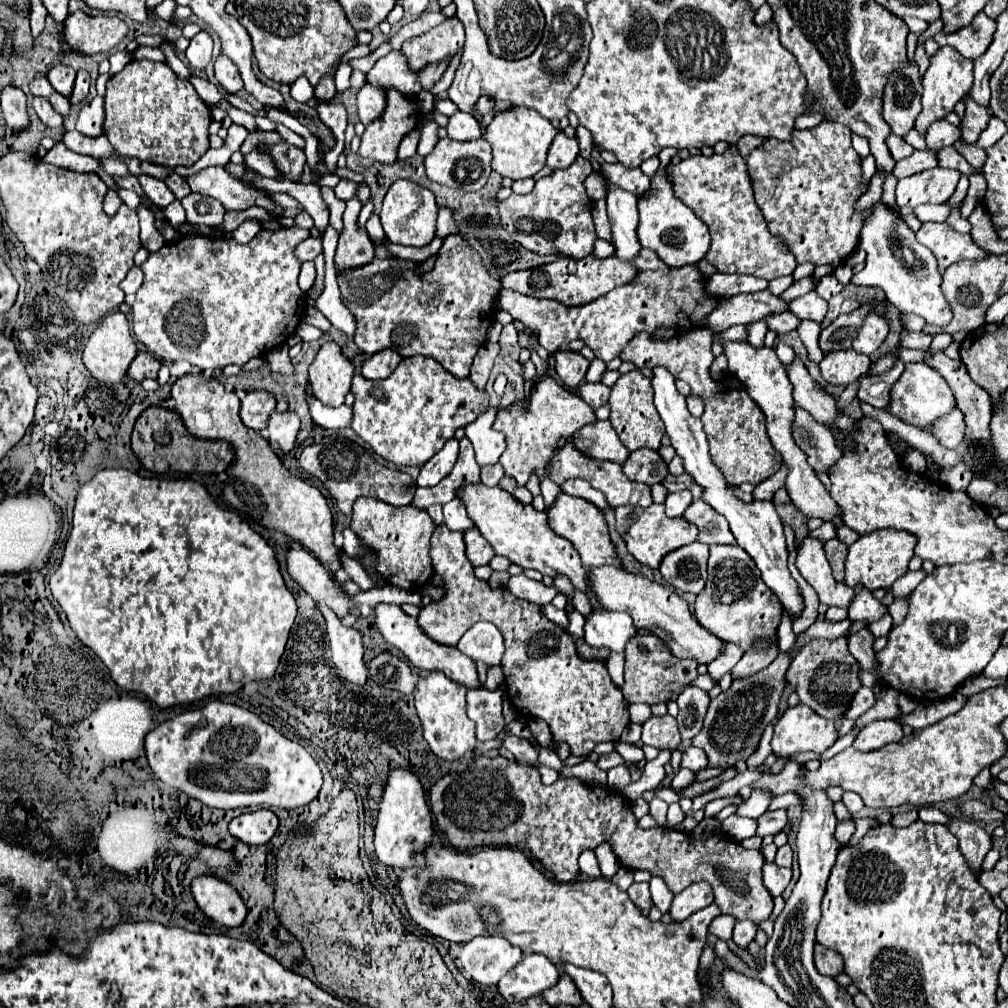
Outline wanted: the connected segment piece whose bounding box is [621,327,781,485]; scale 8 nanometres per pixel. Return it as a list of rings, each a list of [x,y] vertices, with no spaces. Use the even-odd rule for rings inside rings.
[[[707,327],[687,331],[675,341],[651,341],[651,335],[643,331],[625,345],[625,349],[621,351],[621,359],[635,363],[637,369],[667,365],[667,369],[675,373],[675,379],[687,381],[691,387],[691,395],[701,397],[705,403],[705,413],[701,415],[701,421],[709,441],[709,455],[717,469],[723,473],[725,481],[731,485],[757,485],[781,469],[781,459],[767,437],[765,413],[749,397],[745,387],[737,379],[733,379],[733,387],[729,387],[727,381],[715,381],[711,377],[709,367],[715,359],[711,353],[711,337],[713,333]]]

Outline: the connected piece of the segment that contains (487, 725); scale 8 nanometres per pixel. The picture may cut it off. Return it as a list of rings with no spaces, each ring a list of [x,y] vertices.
[[[469,689],[467,691],[467,715],[477,725],[477,739],[481,743],[491,741],[505,727],[503,721],[503,689]]]

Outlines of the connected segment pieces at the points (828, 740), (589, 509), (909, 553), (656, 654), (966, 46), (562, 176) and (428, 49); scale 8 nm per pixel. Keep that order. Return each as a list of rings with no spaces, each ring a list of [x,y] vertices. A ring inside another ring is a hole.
[[[807,705],[789,707],[774,725],[771,739],[773,753],[787,757],[793,753],[823,753],[837,739],[837,727],[833,721],[823,721]]]
[[[561,493],[555,501],[555,505],[551,509],[547,509],[549,515],[549,527],[559,535],[565,537],[567,541],[571,541],[571,545],[577,549],[577,553],[581,555],[583,567],[603,567],[603,565],[617,565],[619,569],[623,569],[619,555],[615,553],[615,547],[611,543],[611,535],[607,529],[607,521],[603,517],[603,513],[589,501],[581,499],[581,497],[571,497]]]
[[[897,529],[873,531],[869,535],[859,537],[853,545],[849,545],[849,555],[845,561],[845,583],[849,587],[863,585],[871,591],[889,589],[895,583],[895,579],[907,573],[907,565],[913,557],[915,545],[917,545],[917,539],[911,533],[897,531]]]
[[[637,635],[627,643],[625,649],[625,685],[623,695],[627,703],[669,703],[671,697],[689,685],[697,677],[697,661],[695,659],[679,659],[671,653],[665,641],[655,635]]]
[[[977,13],[975,19],[971,21],[971,25],[957,29],[953,33],[937,33],[933,39],[943,47],[943,45],[951,45],[955,47],[963,57],[967,59],[977,59],[979,55],[983,55],[995,35],[997,29],[997,21],[991,19],[985,13]]]
[[[577,155],[567,169],[555,169],[551,175],[539,179],[535,189],[527,195],[511,195],[499,203],[499,215],[503,227],[525,249],[539,255],[559,253],[575,259],[583,259],[593,253],[593,241],[597,239],[592,218],[592,204],[585,193],[585,179],[591,173],[591,163]]]
[[[453,17],[433,27],[431,31],[405,41],[401,51],[407,57],[409,69],[417,73],[429,63],[453,57],[463,47],[463,43],[465,43],[463,23],[457,17]]]

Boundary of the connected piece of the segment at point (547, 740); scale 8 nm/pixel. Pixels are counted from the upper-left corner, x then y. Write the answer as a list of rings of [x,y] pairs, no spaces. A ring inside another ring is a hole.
[[[532,719],[527,725],[540,746],[547,748],[552,744],[551,732],[545,721],[541,719]]]

